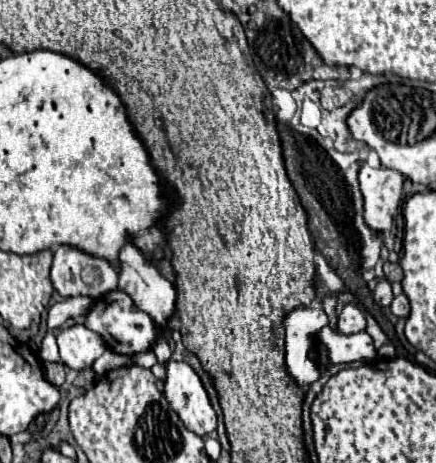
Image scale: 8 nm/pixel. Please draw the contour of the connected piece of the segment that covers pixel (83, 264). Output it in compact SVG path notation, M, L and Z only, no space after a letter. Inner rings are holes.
M61 245L55 249L53 253L53 265L51 265L51 283L53 289L61 295L61 297L77 297L77 295L87 295L93 299L99 299L103 295L107 295L109 291L117 289L117 271L103 259L97 259L93 255L87 255L75 247L67 247Z

